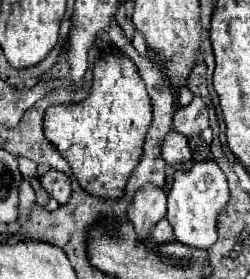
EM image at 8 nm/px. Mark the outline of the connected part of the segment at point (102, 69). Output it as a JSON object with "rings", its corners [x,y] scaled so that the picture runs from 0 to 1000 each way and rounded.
{"rings":[[[428,172],[380,215],[372,301],[340,358],[308,373],[220,373],[180,401],[188,502],[276,573],[324,674],[396,710],[492,703],[508,638],[572,552],[596,444],[604,358],[572,287],[556,287],[556,251],[492,186],[460,186],[460,172]]]}

